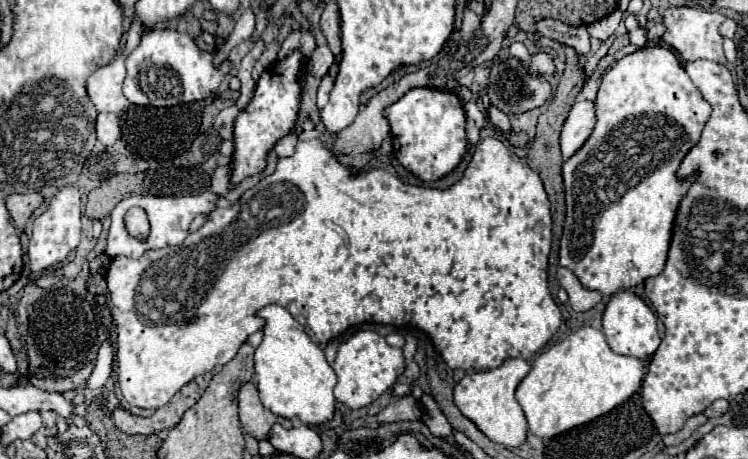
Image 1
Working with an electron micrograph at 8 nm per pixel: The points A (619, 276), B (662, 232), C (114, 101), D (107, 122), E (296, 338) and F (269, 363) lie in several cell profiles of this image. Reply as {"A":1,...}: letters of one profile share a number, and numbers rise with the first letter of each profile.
{"A":1,"B":1,"C":2,"D":3,"E":4,"F":4}

